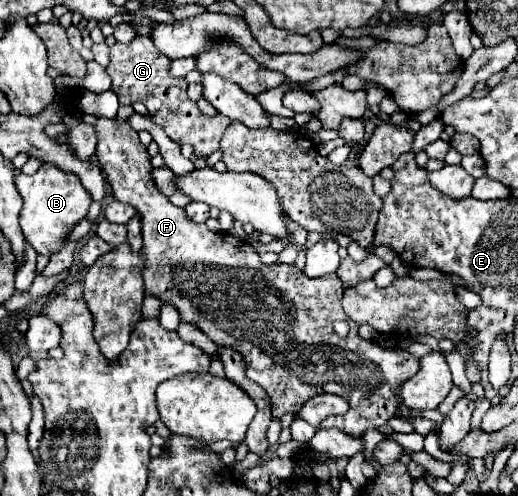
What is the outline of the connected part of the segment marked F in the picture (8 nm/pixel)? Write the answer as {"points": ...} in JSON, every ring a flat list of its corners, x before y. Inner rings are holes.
{"points":[[97,120,95,124,95,130,97,130,97,136,99,136,99,164,101,164,101,170,105,174,105,180,107,184,111,186,113,190,113,196,115,200,119,202,127,202,131,204,139,214,141,214,141,222,143,222,143,248,141,248,141,254,145,258,145,270,143,270,143,282,145,282,145,294,155,294,157,298,161,298,161,302,173,302,177,308,179,308,179,314,181,314,181,322,191,322,195,324,197,328,201,328,217,346,229,346,229,348,235,348,243,354,245,362,247,362,247,376,257,382,259,386,263,386,263,390,271,396,271,402,273,402,273,418,281,418,283,414,297,414,301,410,301,406,307,402,307,398,313,398,317,394,323,394,323,392,333,392,333,394,339,394,343,396,347,402,349,402,349,410,345,415,337,415,327,417,320,424,321,428,329,429,336,427,343,430,347,436,351,438,363,438,363,434,368,429,377,429,385,426,391,418,397,416,399,412,399,406,401,406,401,384,405,380,409,380,411,376,417,374,419,370,419,358,411,356,409,352,397,352,397,350,391,350,391,348,381,348,375,340,363,340,359,336,359,324,355,320,349,320,341,308,341,296,343,296,343,288,341,288,341,278,337,274,329,274,329,276,321,276,321,278,309,278,305,276,303,272,297,270,297,266,289,266,289,264,281,264,281,262,275,262,271,266,265,266,261,260,259,260,259,254,247,246,247,242,237,242,237,240,231,240,225,232,211,232,205,224,197,224,193,220,189,220,189,216,185,214,183,208,177,208,169,202,169,198,165,194,161,194,155,184,153,184,153,178,151,178,151,162,149,162,149,154,147,154,147,148,139,142,139,136,133,128,129,128,127,122,119,124,117,120],[335,320,343,320,349,324,349,336,347,338,341,338,335,334,333,330,333,324]]}

